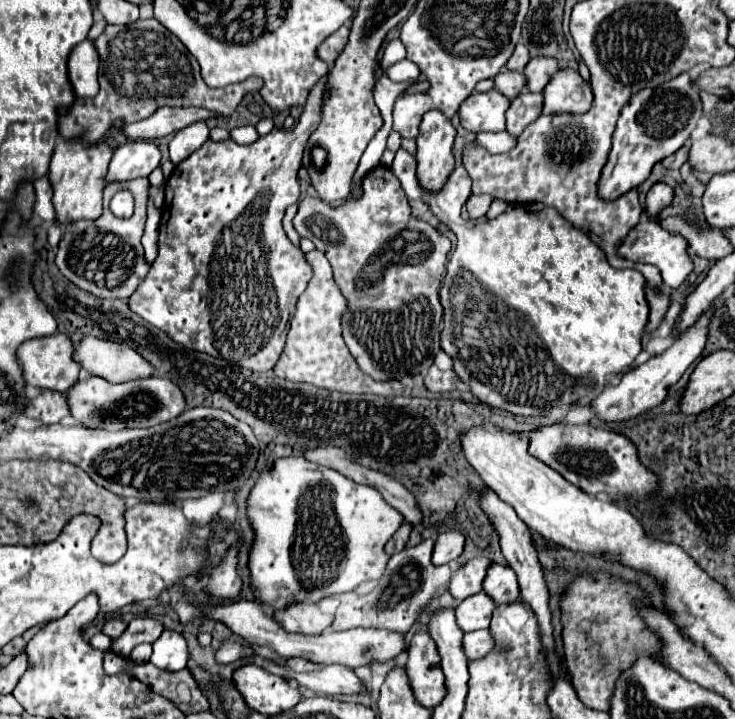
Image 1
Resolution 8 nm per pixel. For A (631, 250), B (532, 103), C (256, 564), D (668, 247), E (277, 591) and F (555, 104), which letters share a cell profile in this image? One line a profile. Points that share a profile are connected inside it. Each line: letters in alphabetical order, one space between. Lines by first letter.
A D
B
C E
F

